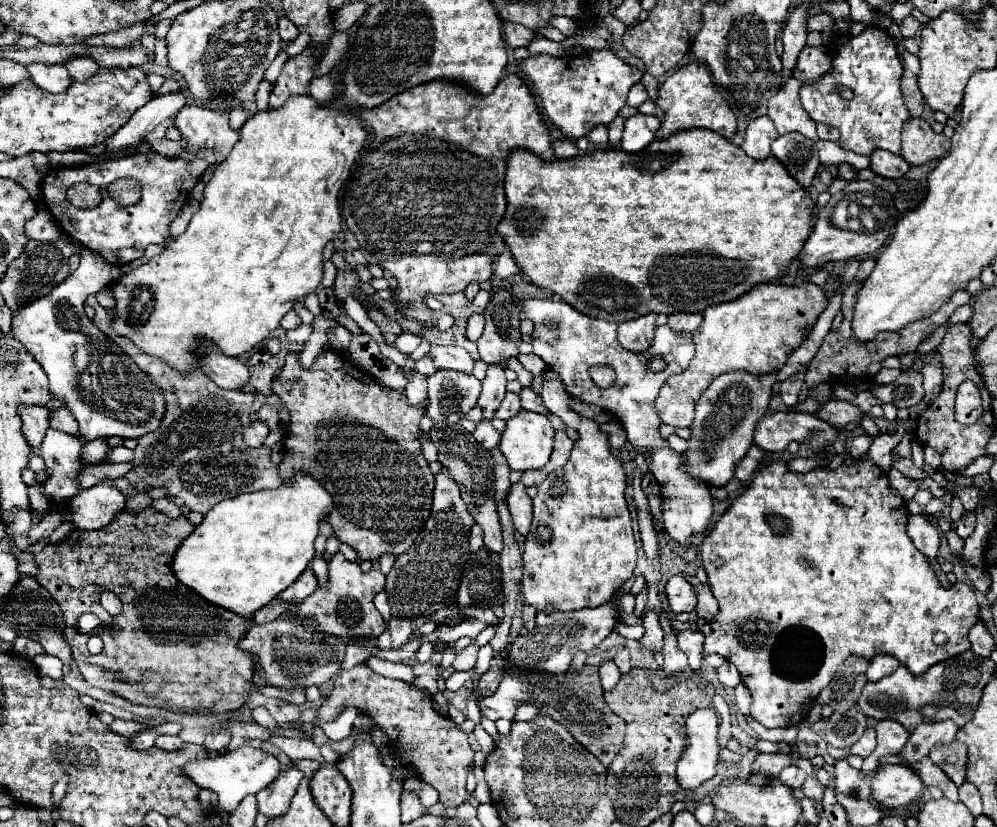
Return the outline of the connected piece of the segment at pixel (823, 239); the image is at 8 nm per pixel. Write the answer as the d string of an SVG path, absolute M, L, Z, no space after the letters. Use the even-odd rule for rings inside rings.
M822 213L822 217L816 217L814 231L800 253L800 261L808 267L820 267L828 261L872 255L886 243L888 235L890 231L856 233L850 229L838 229L832 225L830 213Z

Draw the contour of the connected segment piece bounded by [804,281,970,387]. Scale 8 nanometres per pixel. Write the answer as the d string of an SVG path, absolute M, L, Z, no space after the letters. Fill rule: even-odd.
M852 281L850 287L844 291L842 297L842 313L844 313L844 321L840 325L838 331L830 331L826 335L826 339L822 341L816 357L812 359L808 371L806 371L806 385L808 387L816 387L822 381L830 381L830 379L842 379L842 377L864 377L864 379L874 379L874 375L880 371L882 361L888 355L902 355L902 353L910 353L914 351L914 347L918 345L918 339L924 339L930 331L934 331L934 327L938 327L938 323L946 323L946 319L954 313L956 307L970 303L970 295L966 291L958 291L952 295L950 303L946 303L946 307L940 307L938 313L918 321L918 323L910 323L910 327L898 331L898 333L886 333L886 335L878 335L874 339L874 343L854 343L854 337L850 335L850 319L852 319L852 307L854 307L854 295L858 291L858 285L862 285L860 281ZM898 335L898 337L896 337ZM898 339L898 341L896 341Z

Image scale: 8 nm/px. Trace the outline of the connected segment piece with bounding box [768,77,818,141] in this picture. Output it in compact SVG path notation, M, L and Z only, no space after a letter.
M788 77L782 89L770 99L768 117L774 121L780 135L798 131L812 141L818 141L816 123L806 115L804 107L800 105L798 91L800 91L800 81L794 77Z

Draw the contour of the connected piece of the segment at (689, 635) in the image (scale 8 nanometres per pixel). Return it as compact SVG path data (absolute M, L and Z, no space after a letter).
M674 631L676 635L676 643L678 647L688 655L690 659L690 667L696 671L700 667L702 661L702 643L704 643L704 635L700 631Z

